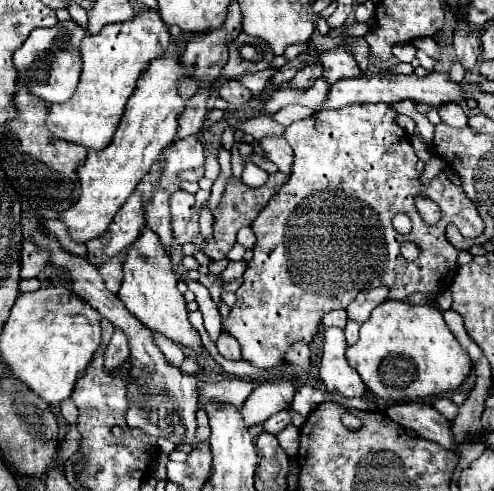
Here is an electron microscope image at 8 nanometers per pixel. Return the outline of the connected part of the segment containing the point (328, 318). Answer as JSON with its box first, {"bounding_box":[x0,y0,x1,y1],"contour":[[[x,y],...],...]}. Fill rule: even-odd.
{"bounding_box":[322,310,346,328],"contour":[[[332,310],[328,314],[324,314],[322,318],[322,324],[324,326],[338,326],[338,328],[344,328],[346,326],[346,310]]]}

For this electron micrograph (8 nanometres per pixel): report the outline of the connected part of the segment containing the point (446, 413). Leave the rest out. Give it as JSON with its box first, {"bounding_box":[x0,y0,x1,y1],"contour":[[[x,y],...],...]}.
{"bounding_box":[434,396,458,420],"contour":[[[448,396],[436,398],[436,400],[434,400],[434,408],[436,408],[446,420],[454,420],[456,414],[458,414],[458,404],[454,404]]]}

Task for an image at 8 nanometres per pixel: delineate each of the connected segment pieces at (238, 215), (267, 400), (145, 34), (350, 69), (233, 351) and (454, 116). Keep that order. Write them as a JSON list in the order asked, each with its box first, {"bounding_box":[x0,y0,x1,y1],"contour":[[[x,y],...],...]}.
[{"bounding_box":[204,172,288,260],"contour":[[[276,172],[276,174],[270,174],[268,182],[260,188],[248,188],[246,184],[242,184],[242,180],[234,180],[230,178],[228,180],[228,186],[224,190],[224,196],[216,208],[216,214],[214,214],[214,238],[208,240],[204,244],[204,254],[212,260],[224,260],[230,252],[230,248],[234,246],[236,242],[236,232],[246,226],[246,224],[252,224],[256,220],[256,216],[260,214],[260,210],[268,204],[268,200],[280,190],[280,186],[288,180],[286,174],[282,172]]]},{"bounding_box":[240,378,294,426],"contour":[[[280,378],[272,384],[260,384],[244,402],[240,408],[246,426],[262,424],[272,414],[284,410],[290,406],[294,396],[294,380],[292,378]]]},{"bounding_box":[48,10,170,150],"contour":[[[156,10],[138,12],[132,20],[120,24],[108,24],[96,36],[86,36],[80,44],[82,74],[76,94],[64,104],[52,104],[48,108],[48,130],[66,142],[82,144],[88,150],[104,150],[116,132],[122,118],[128,96],[136,88],[136,80],[142,70],[148,68],[152,58],[166,54],[170,46],[168,26],[162,22]]]},{"bounding_box":[320,48,362,84],"contour":[[[334,48],[334,50],[320,52],[320,62],[324,64],[322,76],[328,80],[328,84],[334,84],[340,78],[350,78],[350,76],[362,74],[354,56],[346,48]]]},{"bounding_box":[216,332,242,360],"contour":[[[226,332],[220,334],[216,346],[218,346],[218,352],[220,352],[224,358],[228,358],[228,360],[240,360],[240,358],[242,358],[242,356],[240,356],[240,344],[236,342],[236,338],[232,338],[232,336],[226,334]]]},{"bounding_box":[438,102,468,128],"contour":[[[448,102],[448,104],[442,104],[438,108],[440,112],[440,118],[444,124],[448,126],[454,126],[454,128],[462,128],[468,124],[468,116],[464,112],[464,108],[458,104],[458,102]]]}]

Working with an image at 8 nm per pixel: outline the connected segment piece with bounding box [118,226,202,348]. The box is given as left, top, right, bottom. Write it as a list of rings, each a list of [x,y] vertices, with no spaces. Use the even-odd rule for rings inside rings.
[[[146,226],[140,230],[142,234],[138,236],[138,240],[130,246],[122,272],[122,286],[118,290],[118,298],[120,302],[124,302],[124,306],[146,326],[152,330],[158,330],[160,334],[172,338],[174,342],[180,342],[184,346],[192,346],[192,348],[200,348],[200,336],[194,330],[194,326],[188,320],[188,312],[186,312],[186,300],[184,296],[178,292],[176,284],[176,272],[170,260],[168,250],[164,250],[164,246],[160,246],[160,240],[156,238],[156,234],[152,234],[152,230],[148,230]]]

